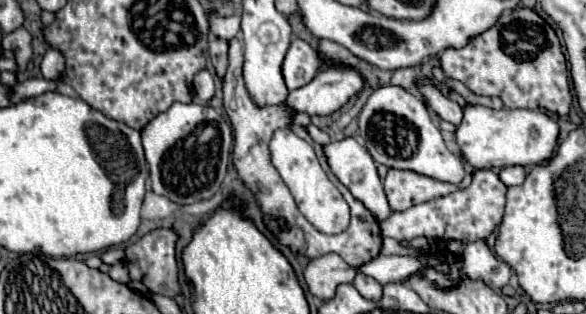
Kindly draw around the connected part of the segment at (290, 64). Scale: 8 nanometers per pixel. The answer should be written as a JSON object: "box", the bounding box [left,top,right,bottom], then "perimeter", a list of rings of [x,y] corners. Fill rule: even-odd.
{"box":[282,38,320,90],"perimeter":[[[294,38],[282,64],[282,74],[288,90],[306,86],[318,74],[318,66],[320,66],[318,52],[312,50],[308,42]]]}

